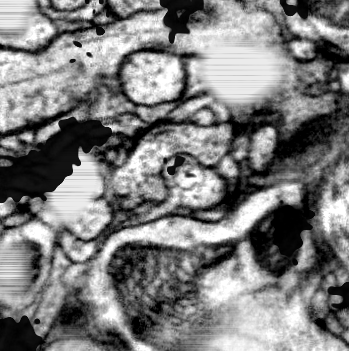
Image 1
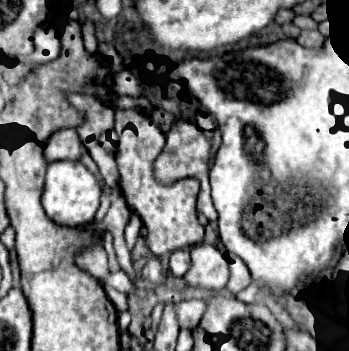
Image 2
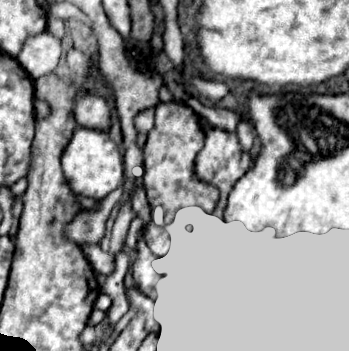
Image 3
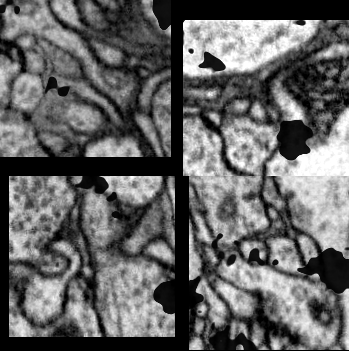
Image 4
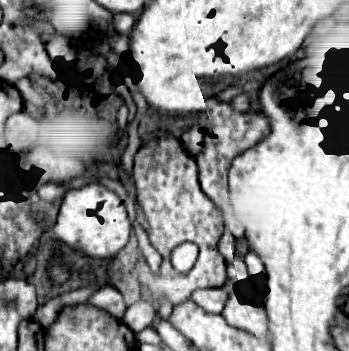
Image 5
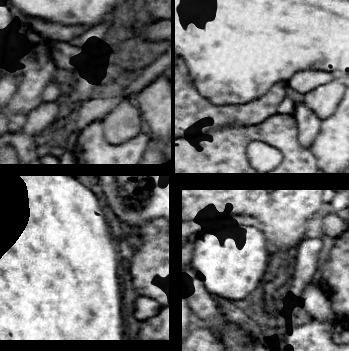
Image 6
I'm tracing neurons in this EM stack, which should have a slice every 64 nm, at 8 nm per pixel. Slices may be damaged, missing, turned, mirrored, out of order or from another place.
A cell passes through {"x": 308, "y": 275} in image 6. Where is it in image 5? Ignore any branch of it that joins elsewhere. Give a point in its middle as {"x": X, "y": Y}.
{"x": 108, "y": 299}

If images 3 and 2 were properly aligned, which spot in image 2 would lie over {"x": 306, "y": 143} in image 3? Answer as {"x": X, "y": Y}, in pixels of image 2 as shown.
{"x": 265, "y": 100}

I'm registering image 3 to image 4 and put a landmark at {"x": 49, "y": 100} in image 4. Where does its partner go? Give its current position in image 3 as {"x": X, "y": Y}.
{"x": 60, "y": 73}

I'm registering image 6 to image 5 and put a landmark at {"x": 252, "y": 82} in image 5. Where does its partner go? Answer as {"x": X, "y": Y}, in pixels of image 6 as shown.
{"x": 121, "y": 242}

